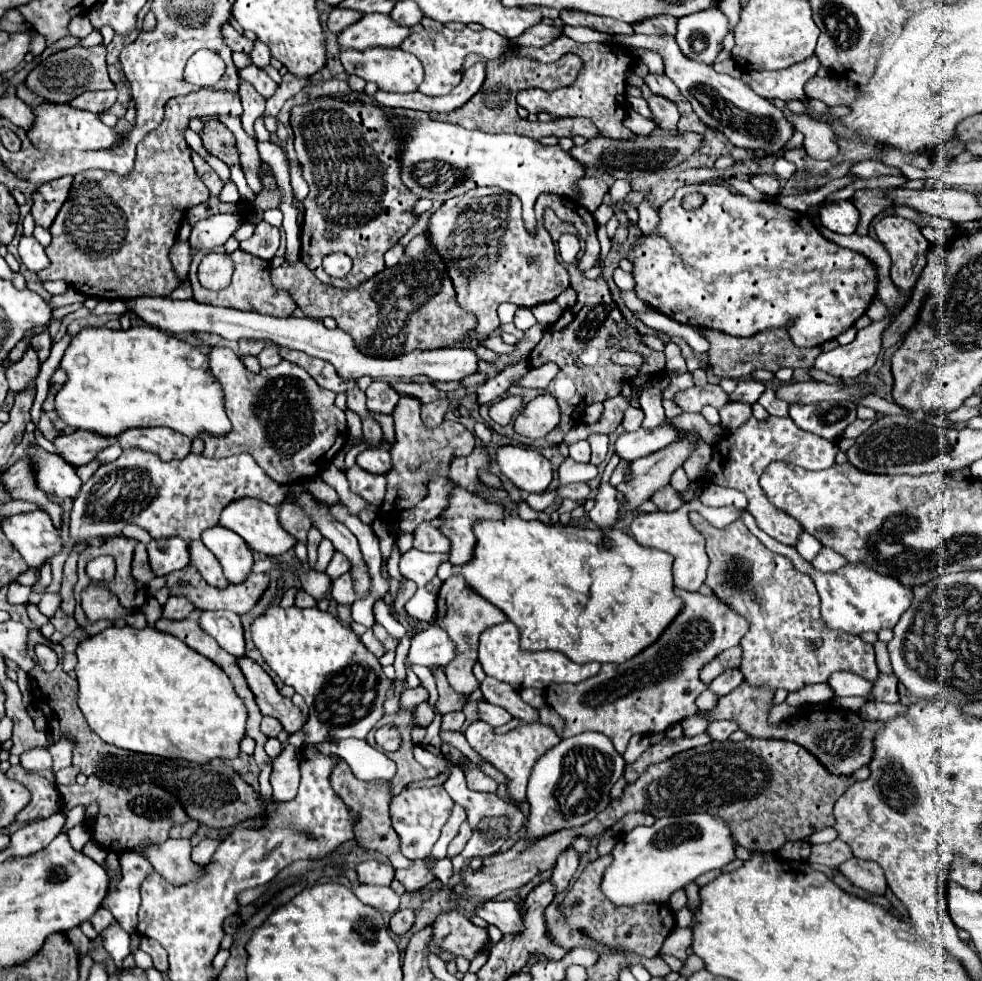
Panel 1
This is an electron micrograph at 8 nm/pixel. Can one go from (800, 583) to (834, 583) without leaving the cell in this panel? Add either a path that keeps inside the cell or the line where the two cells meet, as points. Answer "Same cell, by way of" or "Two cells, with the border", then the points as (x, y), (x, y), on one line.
Two cells, with the border (764, 543), (772, 552), (780, 553), (790, 558), (796, 570), (812, 578), (821, 598), (820, 616), (822, 622), (830, 630), (842, 631), (853, 635)

